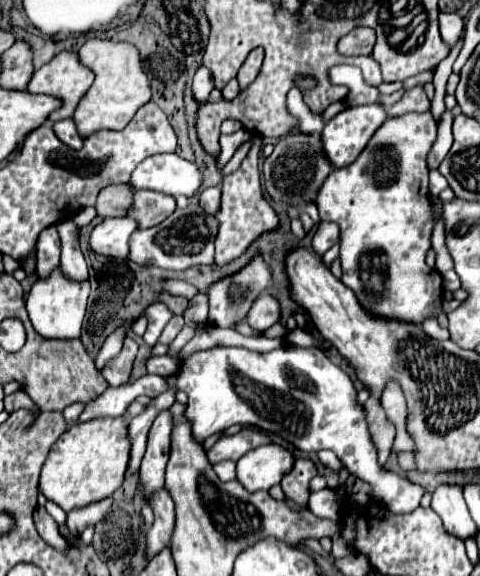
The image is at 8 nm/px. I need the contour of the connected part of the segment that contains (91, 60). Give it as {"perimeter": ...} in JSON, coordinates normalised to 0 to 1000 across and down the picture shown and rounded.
{"perimeter":[[[183,68],[167,89],[167,106],[188,116],[200,130],[192,151],[179,158],[171,175],[163,179],[154,193],[154,214],[163,220],[163,231],[171,238],[183,238],[188,231],[204,224],[258,224],[267,210],[279,203],[279,196],[313,175],[313,144],[296,120],[296,102],[288,85],[275,75],[263,71],[233,71],[233,68]]]}

